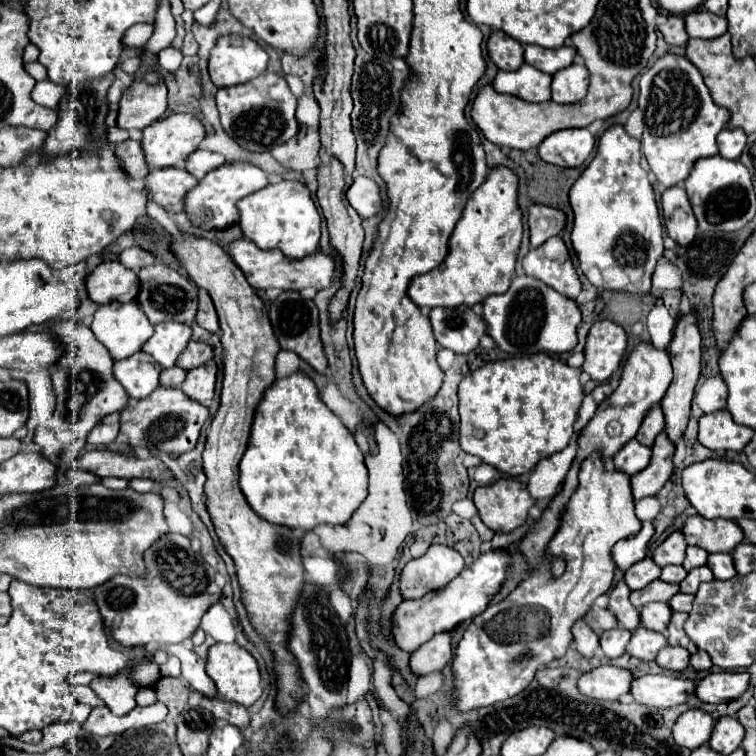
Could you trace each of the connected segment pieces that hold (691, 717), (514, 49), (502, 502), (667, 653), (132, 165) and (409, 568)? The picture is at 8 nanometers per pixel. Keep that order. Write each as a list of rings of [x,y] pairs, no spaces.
[[[688,710],[674,724],[674,740],[684,748],[698,748],[710,740],[714,720],[704,710]]]
[[[496,30],[488,40],[488,56],[500,70],[516,70],[524,64],[524,48],[508,34]]]
[[[500,478],[498,482],[490,486],[476,488],[472,498],[474,498],[474,504],[478,508],[482,522],[494,532],[512,532],[514,528],[522,526],[528,518],[528,510],[534,506],[534,498],[530,496],[528,486],[516,478]]]
[[[666,646],[656,656],[656,664],[666,670],[684,670],[688,666],[688,660],[690,652],[682,646]]]
[[[124,140],[122,144],[116,146],[116,154],[118,158],[122,158],[124,168],[128,170],[130,176],[134,178],[144,178],[148,174],[148,164],[144,158],[144,150],[142,150],[142,142],[140,140]]]
[[[434,544],[430,550],[406,564],[400,576],[404,598],[420,598],[432,590],[446,586],[466,568],[464,558],[450,546]]]

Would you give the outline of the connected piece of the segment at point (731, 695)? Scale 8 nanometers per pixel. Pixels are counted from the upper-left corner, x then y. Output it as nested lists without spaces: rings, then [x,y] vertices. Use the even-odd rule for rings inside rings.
[[[712,672],[708,676],[704,676],[696,690],[694,696],[700,702],[710,702],[710,704],[718,704],[718,702],[730,702],[736,700],[744,694],[744,690],[748,688],[748,674],[738,674],[738,672]]]

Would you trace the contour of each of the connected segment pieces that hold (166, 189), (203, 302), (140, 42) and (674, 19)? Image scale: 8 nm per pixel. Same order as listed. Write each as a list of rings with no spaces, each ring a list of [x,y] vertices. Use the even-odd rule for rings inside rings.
[[[160,168],[150,170],[146,176],[146,188],[150,192],[150,198],[158,204],[162,204],[168,212],[182,212],[184,210],[184,198],[188,190],[192,190],[198,184],[198,180],[184,168]]]
[[[200,290],[200,306],[198,306],[198,314],[196,314],[196,324],[202,326],[204,330],[212,332],[212,334],[220,330],[218,316],[216,316],[216,310],[214,310],[214,304],[212,304],[212,298],[208,296],[206,290]]]
[[[136,24],[128,30],[128,34],[124,38],[124,44],[132,46],[132,48],[144,46],[144,42],[148,42],[152,32],[154,32],[154,24]]]
[[[670,14],[666,24],[660,26],[660,32],[670,46],[684,46],[688,42],[688,34],[684,30],[684,18]]]

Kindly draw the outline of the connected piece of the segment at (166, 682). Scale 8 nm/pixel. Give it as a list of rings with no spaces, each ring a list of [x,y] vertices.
[[[160,678],[154,684],[158,700],[166,700],[168,716],[178,716],[180,710],[186,706],[186,700],[190,696],[188,688],[180,678]]]

